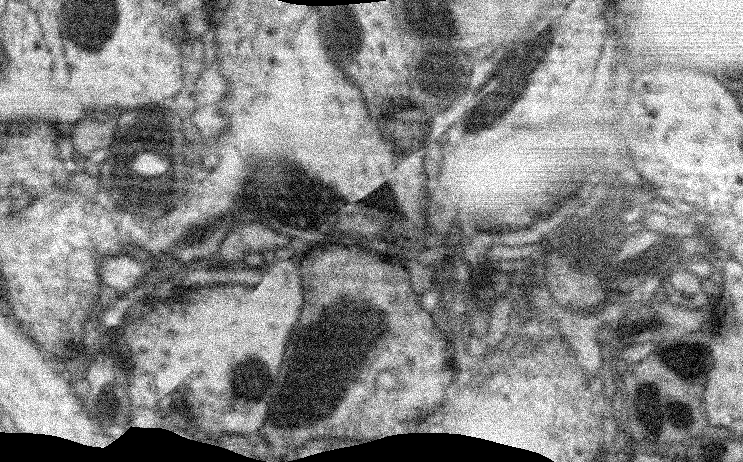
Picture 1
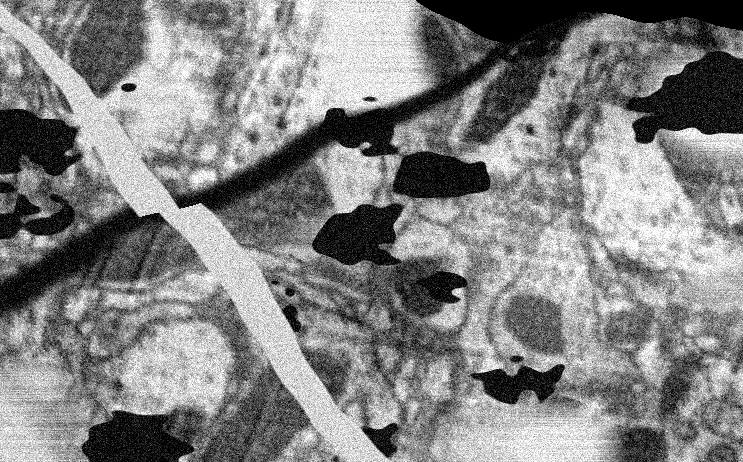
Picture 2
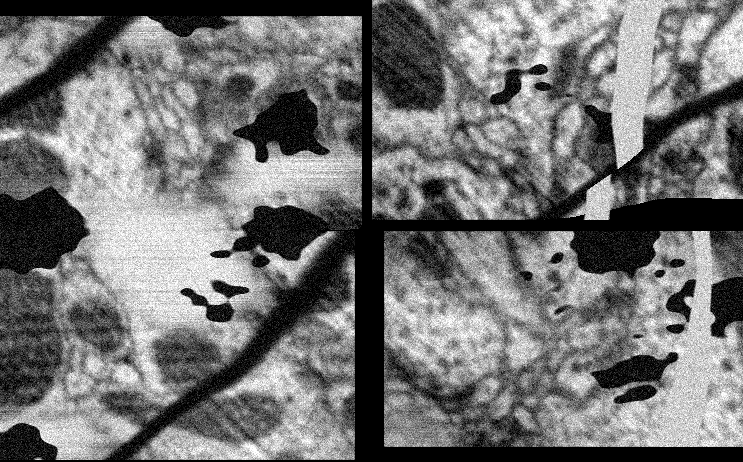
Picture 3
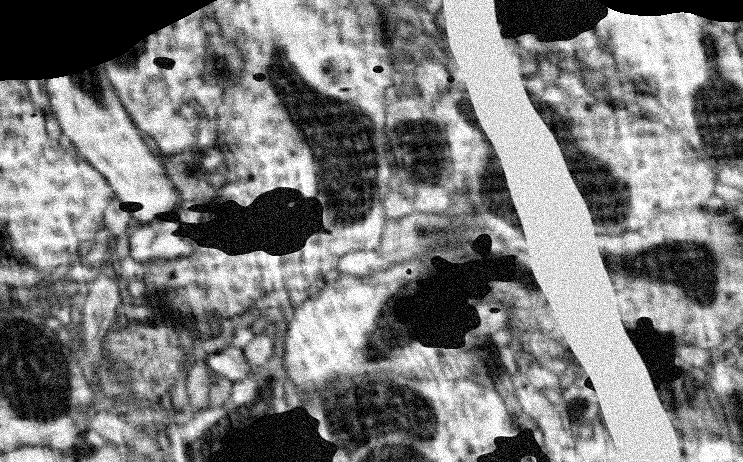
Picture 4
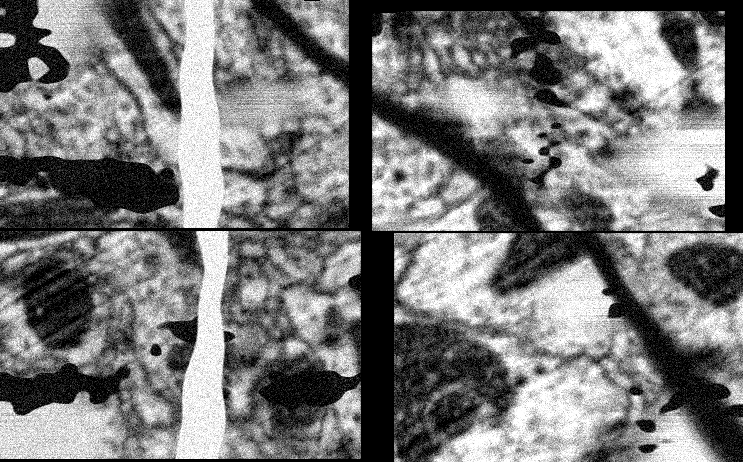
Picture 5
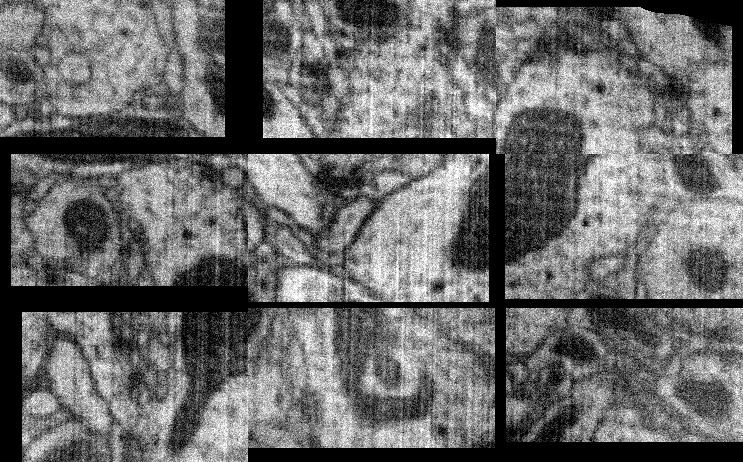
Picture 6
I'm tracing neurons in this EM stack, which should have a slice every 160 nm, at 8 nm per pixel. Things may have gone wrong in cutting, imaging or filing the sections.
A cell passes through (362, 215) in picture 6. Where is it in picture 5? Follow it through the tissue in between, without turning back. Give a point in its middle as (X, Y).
(343, 269)

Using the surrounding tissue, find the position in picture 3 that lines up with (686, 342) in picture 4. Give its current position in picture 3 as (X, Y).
(286, 47)

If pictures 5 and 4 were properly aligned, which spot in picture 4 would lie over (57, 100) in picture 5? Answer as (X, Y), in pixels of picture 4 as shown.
(35, 174)

